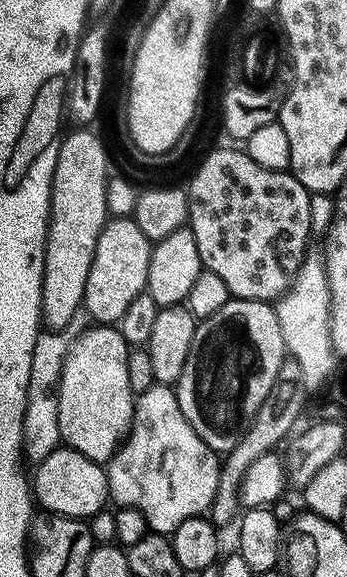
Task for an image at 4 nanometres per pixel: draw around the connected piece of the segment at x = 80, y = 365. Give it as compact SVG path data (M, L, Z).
M91 325L84 335L70 340L59 378L61 440L95 463L106 464L123 446L131 431L137 398L129 385L129 348L118 326Z

